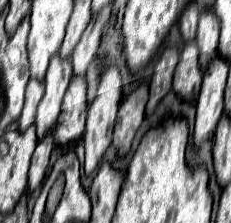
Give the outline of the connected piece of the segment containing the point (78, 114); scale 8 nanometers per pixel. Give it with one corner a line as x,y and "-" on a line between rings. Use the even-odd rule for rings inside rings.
73,77
69,89
65,93
61,113
57,125
53,129
53,137
57,145
67,145
77,141
85,131
85,117
87,117
87,83
85,77

